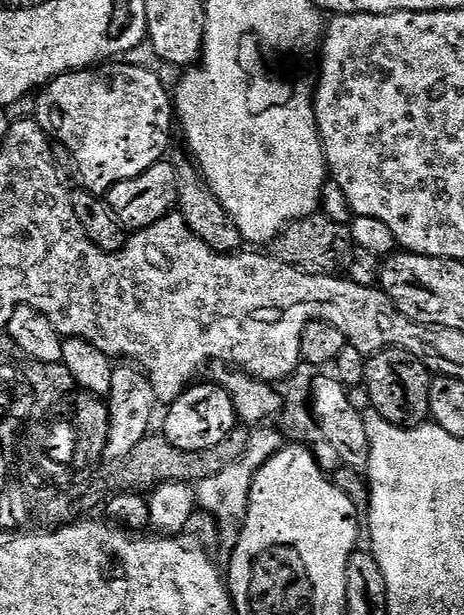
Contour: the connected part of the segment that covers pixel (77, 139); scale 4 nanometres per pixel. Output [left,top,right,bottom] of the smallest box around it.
[36,60,176,196]

